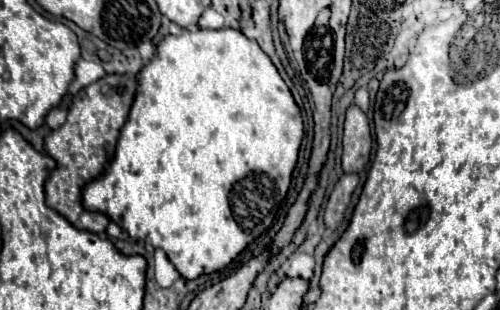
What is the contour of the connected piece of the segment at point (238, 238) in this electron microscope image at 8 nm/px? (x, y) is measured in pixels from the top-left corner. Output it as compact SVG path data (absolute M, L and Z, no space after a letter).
M198 29L198 31L184 31L178 37L168 35L158 43L158 57L152 59L148 65L144 65L144 69L140 71L136 99L130 109L130 117L120 131L116 143L116 155L108 171L102 177L90 181L90 185L86 185L82 191L84 209L104 213L110 221L118 223L132 239L142 239L154 249L162 249L182 277L198 279L200 275L226 269L258 235L262 235L272 225L290 189L292 171L298 163L302 137L304 137L304 123L300 109L290 89L278 75L274 63L270 61L270 57L266 57L266 53L262 53L256 41L242 37L242 33L238 33L236 29L220 29L220 31Z

